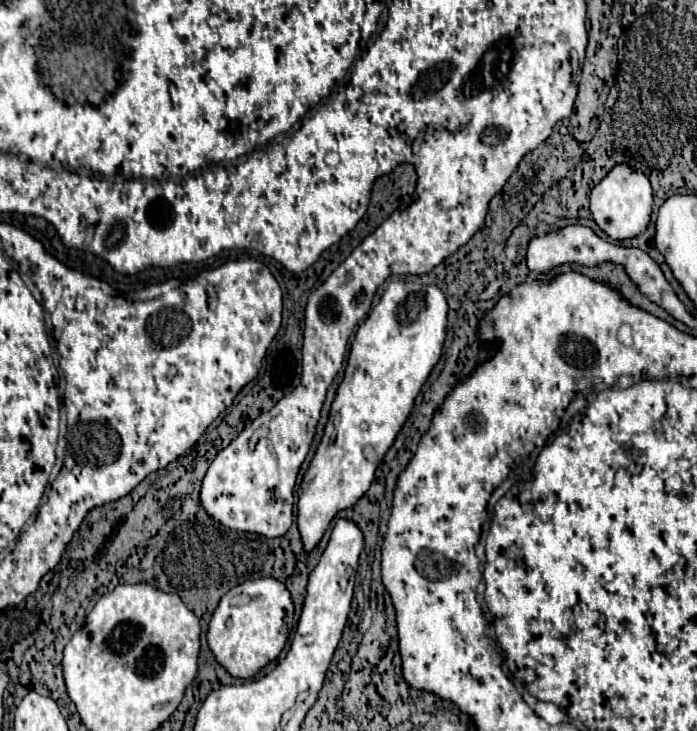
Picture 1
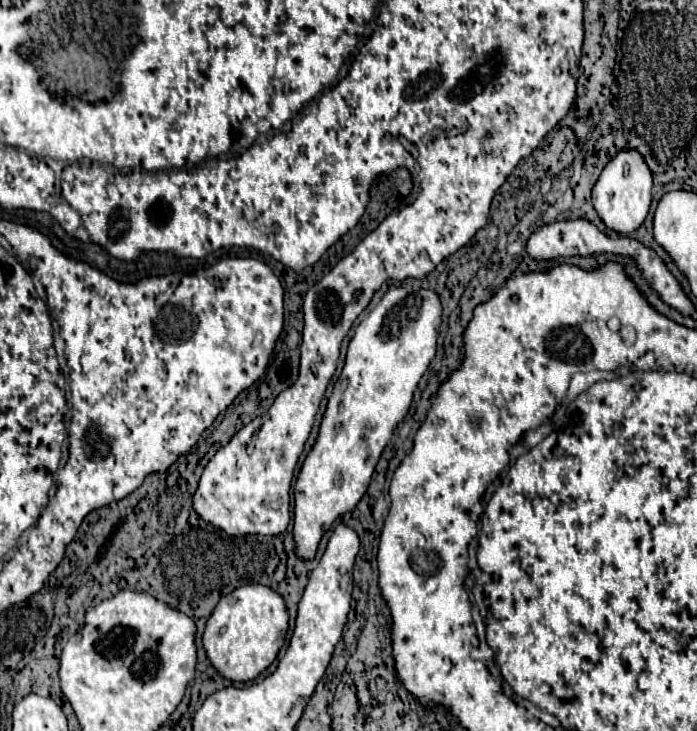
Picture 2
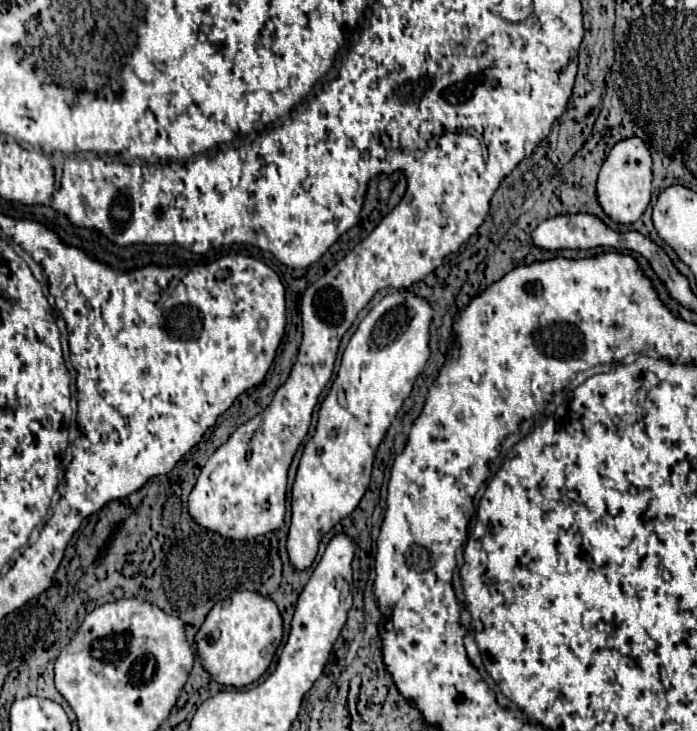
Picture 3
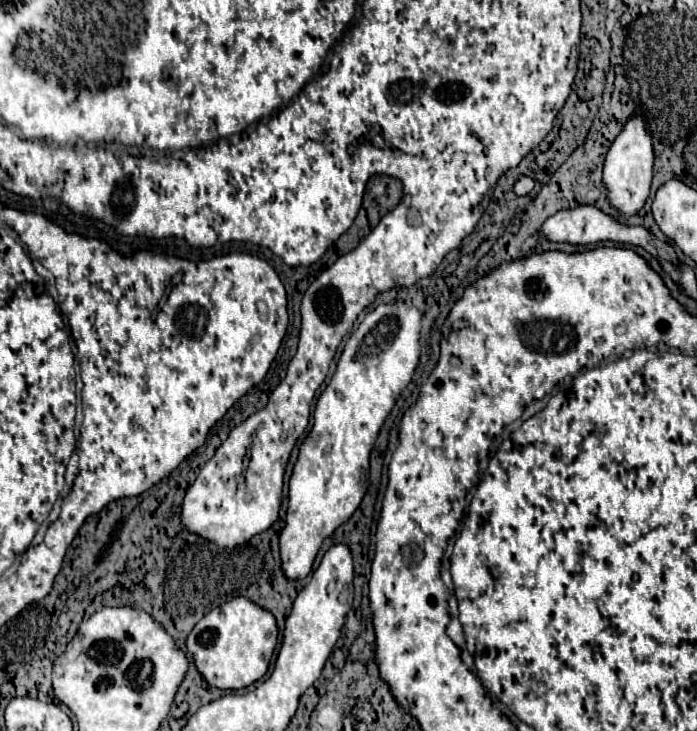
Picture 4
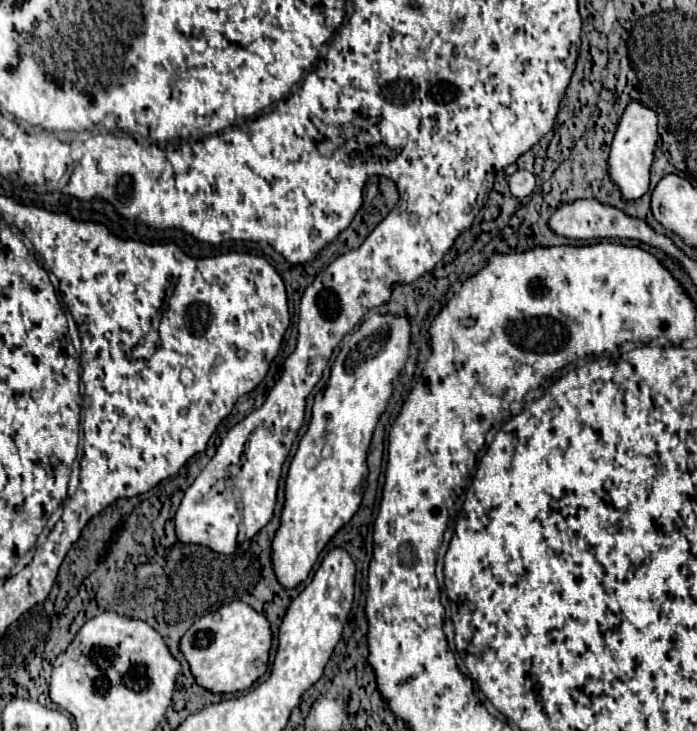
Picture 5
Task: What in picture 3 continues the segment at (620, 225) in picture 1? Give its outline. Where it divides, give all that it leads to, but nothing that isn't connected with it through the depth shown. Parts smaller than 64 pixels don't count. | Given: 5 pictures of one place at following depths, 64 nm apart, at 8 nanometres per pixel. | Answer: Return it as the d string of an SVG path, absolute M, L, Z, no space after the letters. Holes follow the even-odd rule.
M630 136L614 144L598 174L598 200L604 212L620 224L636 222L652 196L652 156L640 136Z

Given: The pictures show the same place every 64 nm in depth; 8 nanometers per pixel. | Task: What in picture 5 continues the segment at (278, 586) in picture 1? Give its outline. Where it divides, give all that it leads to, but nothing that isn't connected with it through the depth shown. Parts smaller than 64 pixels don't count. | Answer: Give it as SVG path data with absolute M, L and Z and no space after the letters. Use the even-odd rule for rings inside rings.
M232 602L202 616L180 638L178 648L186 658L198 686L214 694L234 694L250 688L268 668L272 632L268 620L244 602Z

